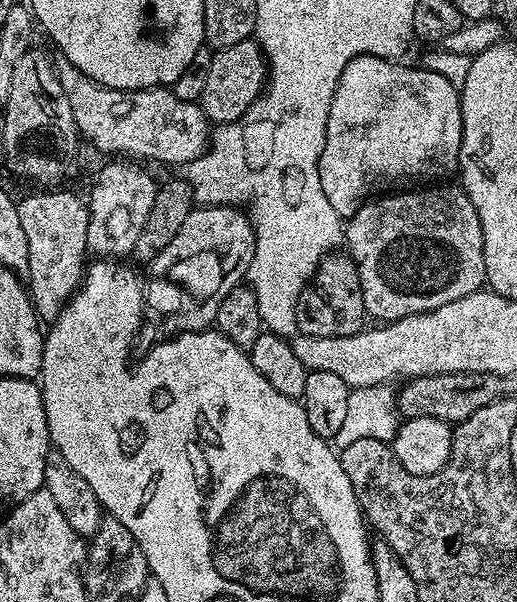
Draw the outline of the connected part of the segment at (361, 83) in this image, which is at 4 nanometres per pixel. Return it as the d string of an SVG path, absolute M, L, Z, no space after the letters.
M358 56L345 66L345 70L339 79L337 90L333 94L333 102L329 110L329 122L325 134L325 146L321 150L319 159L319 173L321 174L321 190L325 190L325 198L333 205L333 210L344 218L357 214L357 210L376 194L382 193L394 180L423 180L419 182L443 182L446 176L454 177L459 170L459 155L461 154L461 134L463 123L461 122L461 102L459 101L460 89L455 88L439 72L430 72L427 68L410 68L407 62L386 60L380 56Z

